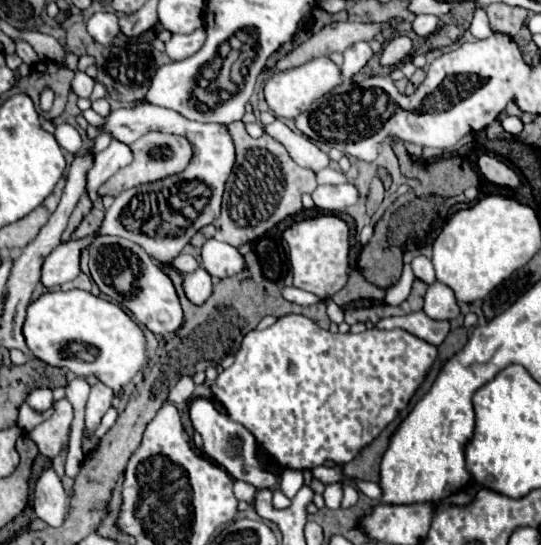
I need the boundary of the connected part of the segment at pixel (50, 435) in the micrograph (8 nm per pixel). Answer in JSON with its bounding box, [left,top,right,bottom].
[25,398,73,458]

